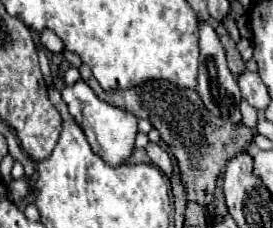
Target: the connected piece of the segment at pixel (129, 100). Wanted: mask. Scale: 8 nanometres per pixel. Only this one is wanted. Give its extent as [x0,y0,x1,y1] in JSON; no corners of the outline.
[80,65,256,205]

